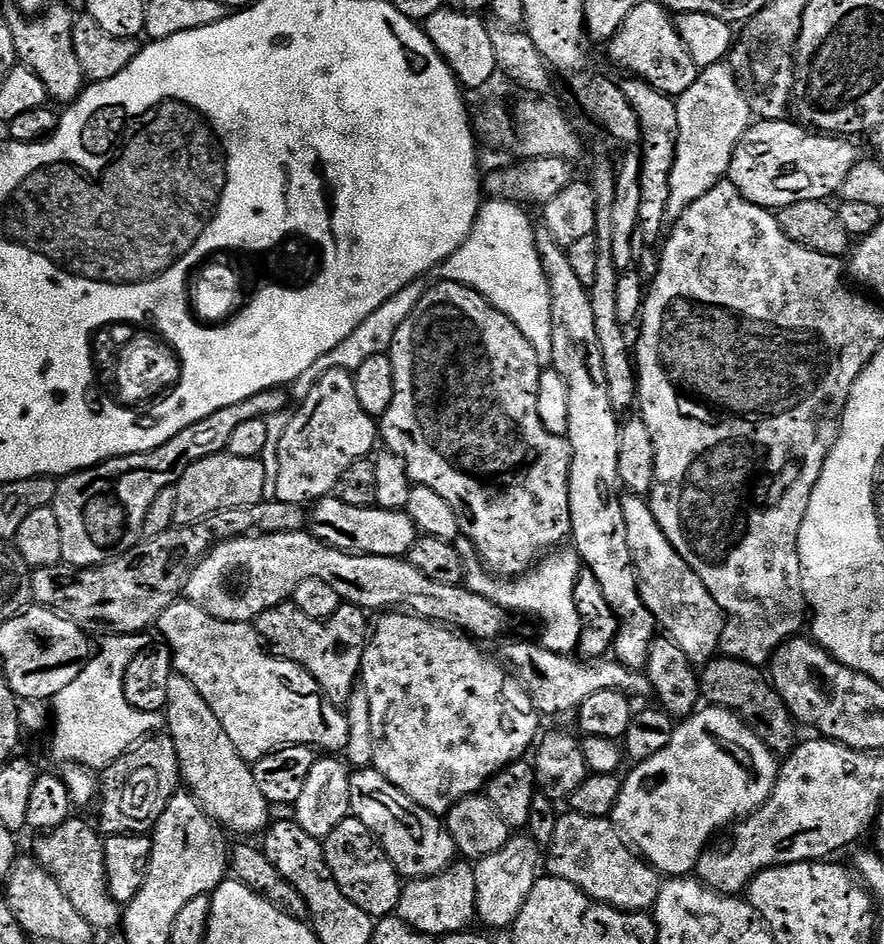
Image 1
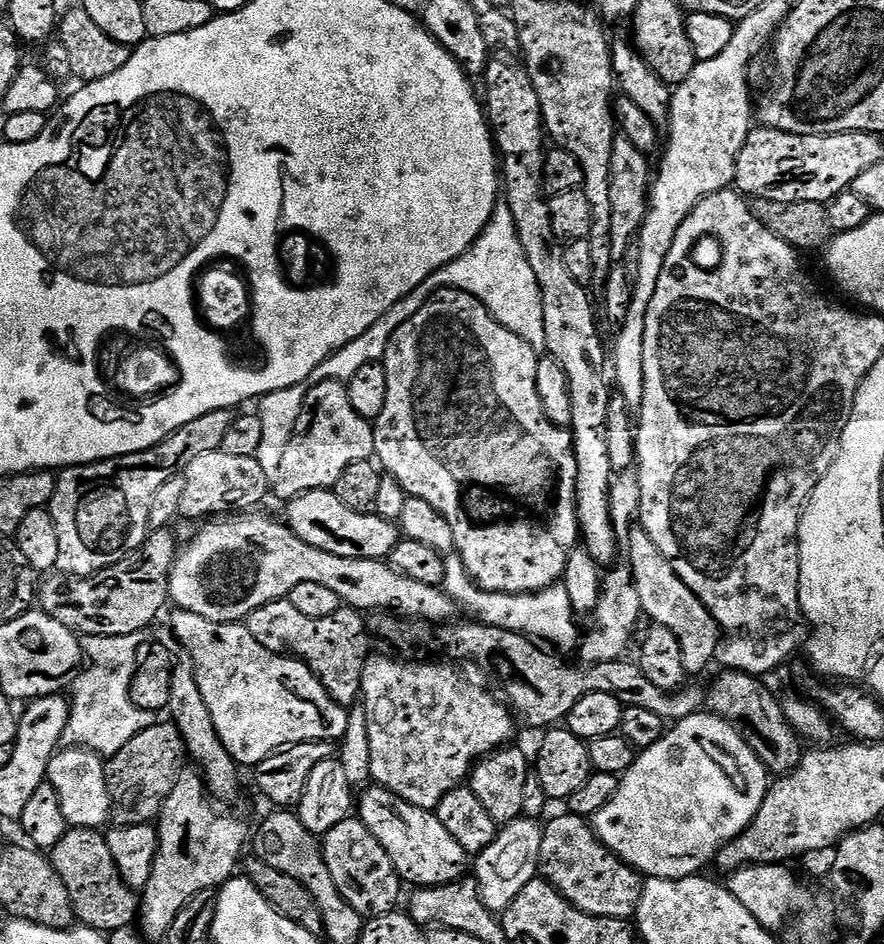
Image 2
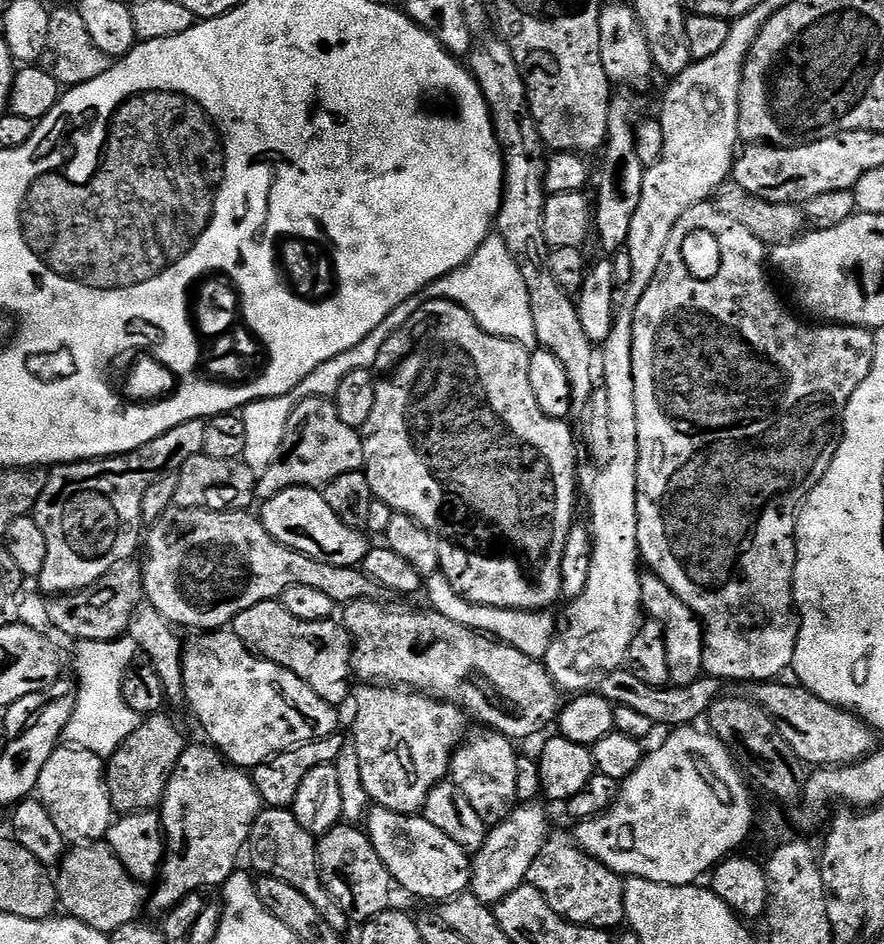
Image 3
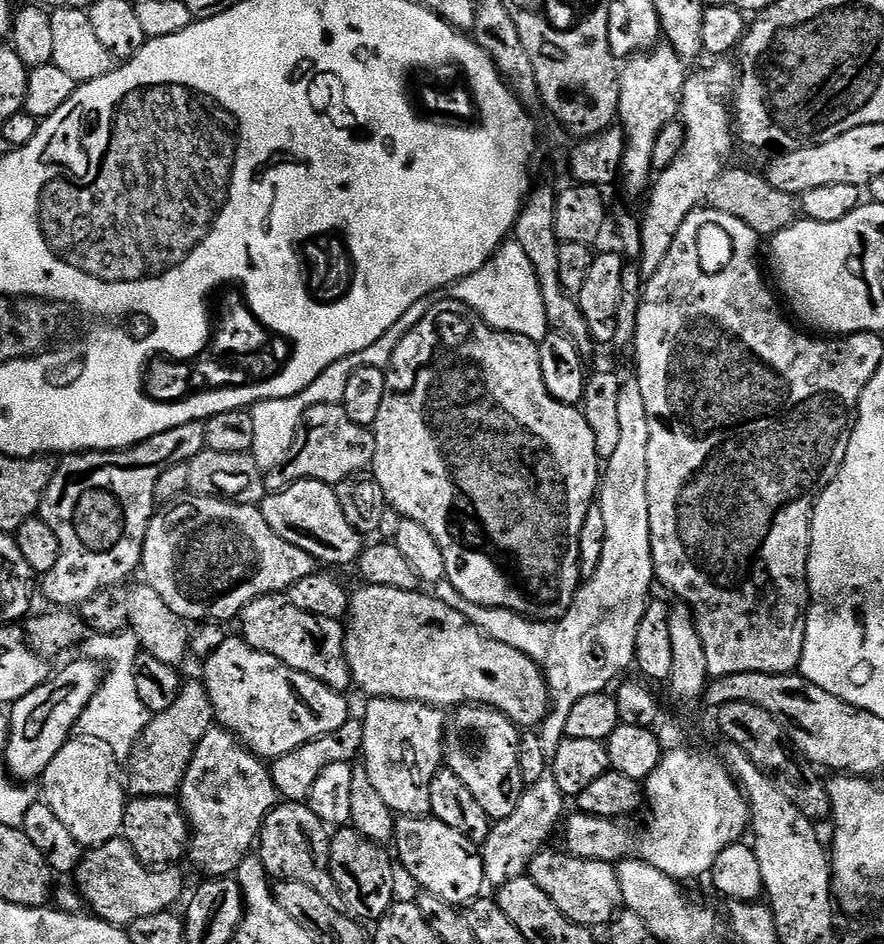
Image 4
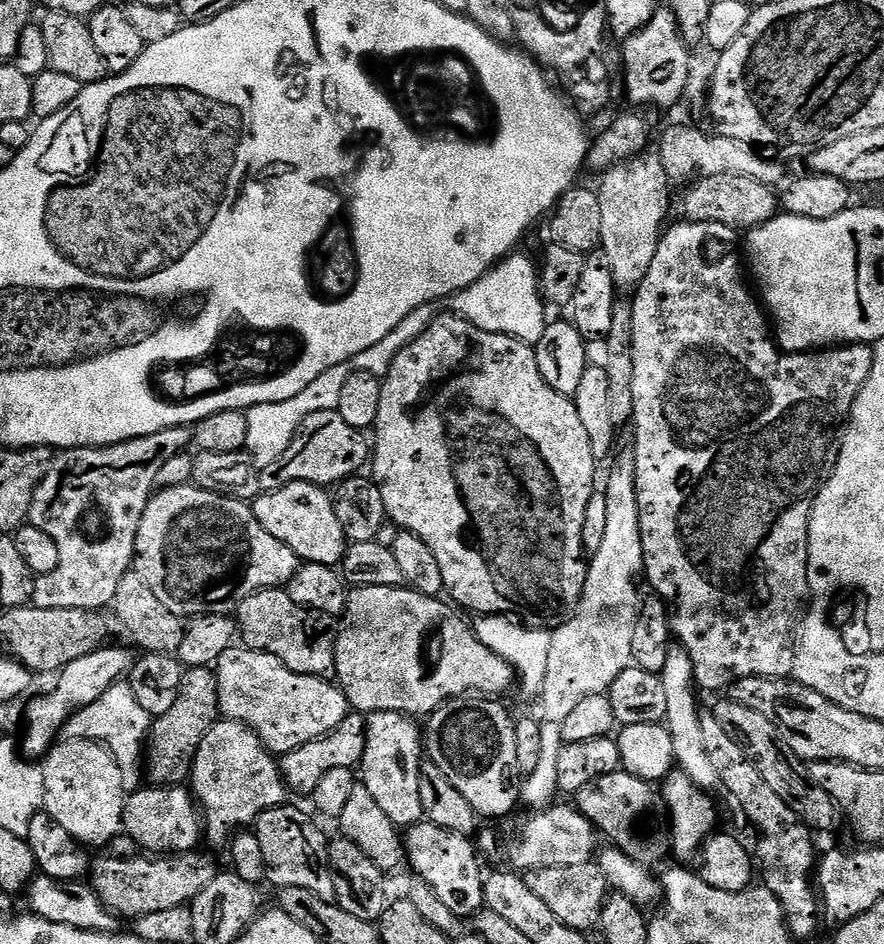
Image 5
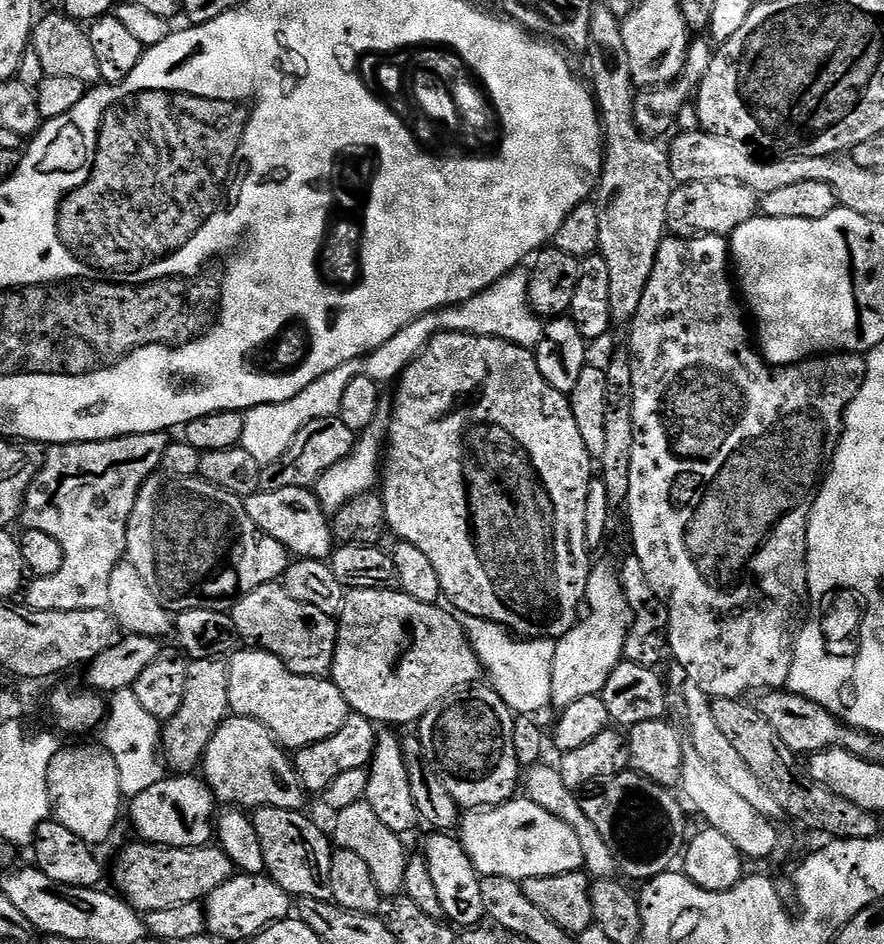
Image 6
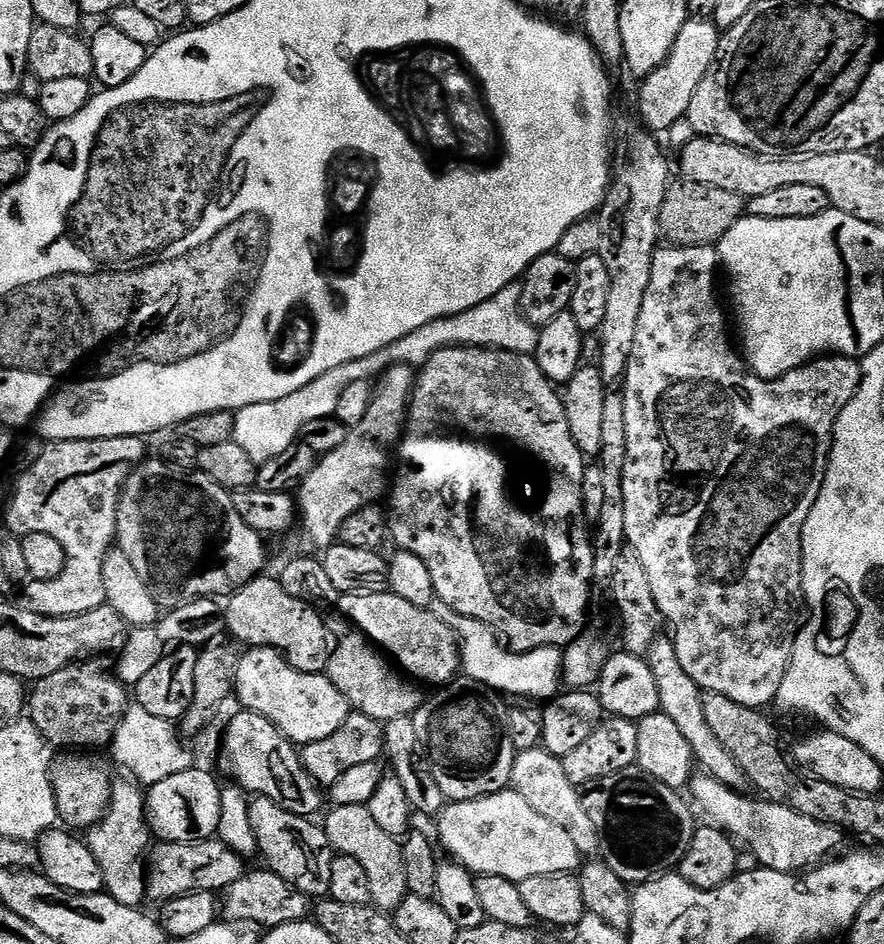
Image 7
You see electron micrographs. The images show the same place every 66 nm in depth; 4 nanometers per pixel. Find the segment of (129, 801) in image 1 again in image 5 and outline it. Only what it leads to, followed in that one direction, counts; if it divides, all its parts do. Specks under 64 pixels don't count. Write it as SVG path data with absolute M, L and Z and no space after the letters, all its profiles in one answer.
M191 667L187 669L180 681L178 702L166 710L166 714L155 717L151 721L146 741L146 776L156 786L180 786L192 775L192 763L198 754L198 746L202 746L202 738L206 738L206 730L215 724L220 716L220 703L218 702L218 682L215 673L209 667Z

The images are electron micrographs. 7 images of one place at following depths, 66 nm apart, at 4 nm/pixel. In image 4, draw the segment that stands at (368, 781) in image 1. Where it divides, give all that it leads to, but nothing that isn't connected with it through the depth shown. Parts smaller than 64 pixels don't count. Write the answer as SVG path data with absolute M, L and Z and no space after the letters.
M415 816L397 819L394 845L398 864L400 859L401 866L421 884L423 891L436 895L455 909L463 909L472 901L481 899L483 892L480 891L486 888L486 881L484 857L477 841L446 826L441 820L424 819Z

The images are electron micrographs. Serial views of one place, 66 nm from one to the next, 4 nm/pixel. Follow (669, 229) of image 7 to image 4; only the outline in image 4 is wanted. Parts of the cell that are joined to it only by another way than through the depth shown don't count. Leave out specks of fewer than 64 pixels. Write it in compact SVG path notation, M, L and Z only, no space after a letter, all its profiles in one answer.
M744 168L724 170L707 192L707 203L748 225L760 238L771 238L798 219L798 200L793 193L770 186L763 175Z

